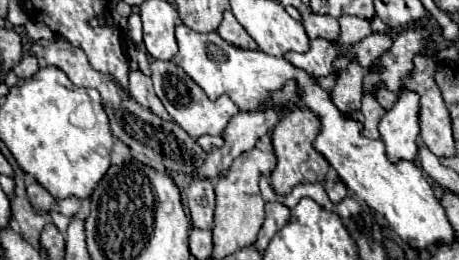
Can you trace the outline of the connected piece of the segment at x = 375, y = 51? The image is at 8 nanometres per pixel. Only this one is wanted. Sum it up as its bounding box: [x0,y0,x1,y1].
[351,30,397,68]

